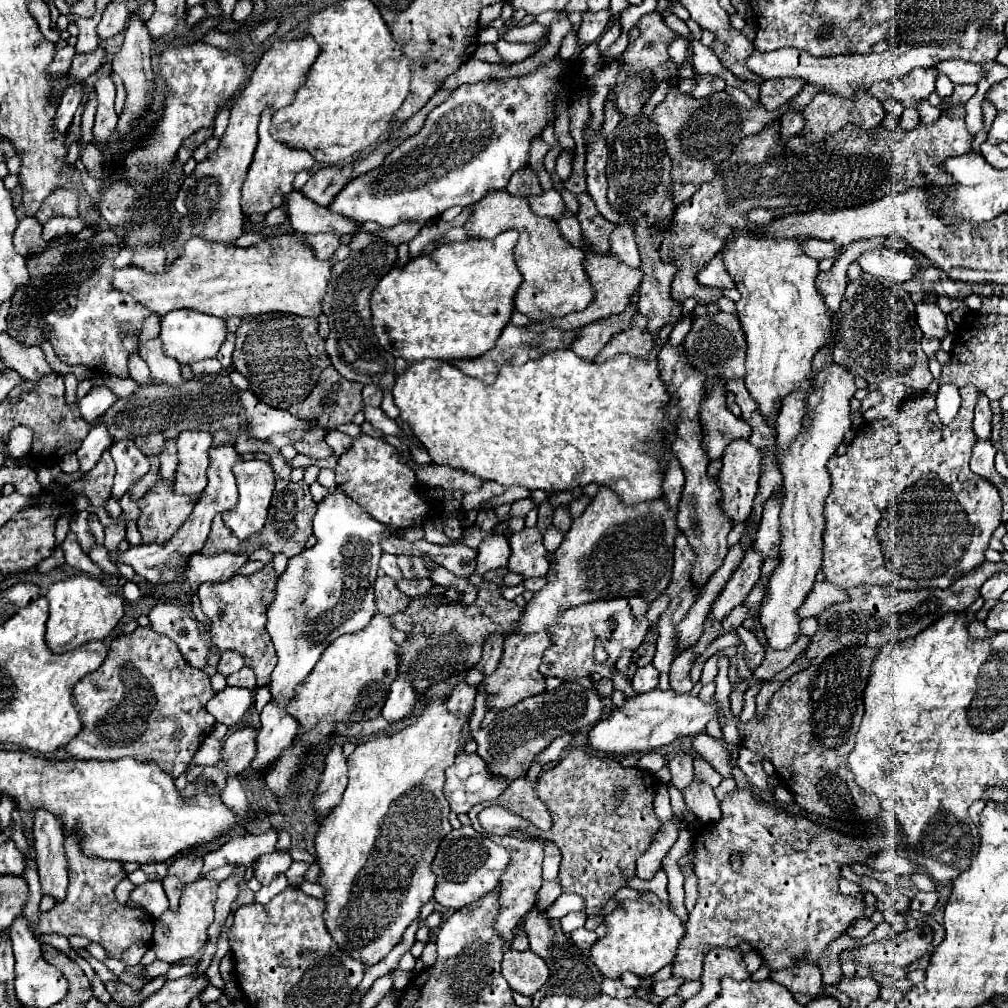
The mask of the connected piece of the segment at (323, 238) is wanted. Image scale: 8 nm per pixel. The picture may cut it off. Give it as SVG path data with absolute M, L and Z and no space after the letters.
M315 234L315 236L305 236L305 240L315 250L315 256L319 260L331 258L335 254L335 250L341 246L339 234Z

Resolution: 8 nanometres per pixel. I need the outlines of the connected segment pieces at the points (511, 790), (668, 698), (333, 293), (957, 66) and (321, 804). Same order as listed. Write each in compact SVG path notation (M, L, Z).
M521 776L519 780L513 780L511 786L499 798L479 804L479 810L469 812L473 828L477 832L485 834L485 830L477 822L477 814L489 804L489 806L503 806L503 808L519 814L521 818L529 820L539 830L549 830L551 828L551 816L547 812L547 804L543 804L543 800L539 800L539 796L535 796L535 784L537 784L537 780L529 782L527 776Z
M651 690L639 694L633 700L627 700L623 708L615 708L609 718L595 724L595 728L589 732L589 746L593 750L615 756L623 756L627 752L651 752L665 744L671 744L681 736L703 734L707 722L717 718L719 710L721 706L717 698L713 698L713 702L703 702L691 692L675 694L673 690Z
M375 236L375 240L367 248L351 252L345 260L333 266L333 276L323 298L323 312L329 318L331 328L325 350L331 358L331 364L337 368L341 376L347 376L347 380L357 380L361 384L373 382L379 384L381 388L385 384L393 384L395 362L393 356L381 348L377 336L373 334L369 296L377 282L393 268L395 258L397 248L389 240Z
M945 60L935 70L945 74L953 84L977 84L985 76L981 64L967 64L965 60Z
M335 744L325 756L321 782L313 796L313 806L319 810L321 816L327 816L329 810L341 802L345 786L347 786L347 764L341 744Z

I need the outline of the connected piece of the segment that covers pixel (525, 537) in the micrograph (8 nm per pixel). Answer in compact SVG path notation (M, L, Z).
M537 526L523 528L521 532L515 532L509 536L511 546L511 558L509 558L509 570L521 574L523 578L533 576L545 576L549 562L547 562L547 550L541 540L541 532Z

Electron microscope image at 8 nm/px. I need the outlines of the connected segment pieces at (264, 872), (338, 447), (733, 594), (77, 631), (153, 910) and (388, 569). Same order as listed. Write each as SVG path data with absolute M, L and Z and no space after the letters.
M271 852L267 856L259 856L259 860L255 860L253 866L253 876L267 886L277 874L285 872L291 866L291 856L287 852Z
M333 430L333 432L329 432L329 434L325 436L325 442L333 448L333 454L335 454L335 456L341 456L343 452L347 452L347 448L351 448L351 440L353 440L353 438L349 438L347 434L343 434L343 432L339 432L339 430Z
M749 548L739 564L739 568L733 572L729 582L725 584L723 592L717 596L717 600L711 606L709 618L721 622L735 606L743 604L747 594L751 592L753 584L761 576L761 566L763 566L763 554L755 552L755 548Z
M85 574L69 576L59 582L53 582L45 598L49 600L49 620L47 620L47 646L55 654L69 652L85 642L103 640L123 618L123 598L107 590L101 580L89 578Z
M145 882L131 892L131 900L141 904L151 916L161 916L169 908L169 900L161 882Z
M383 552L381 562L379 562L379 568L381 568L389 578L393 578L397 584L403 580L403 574L401 574L401 570L399 570L399 566L397 566L397 556Z

